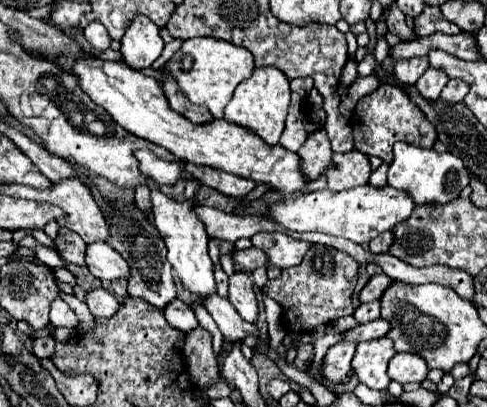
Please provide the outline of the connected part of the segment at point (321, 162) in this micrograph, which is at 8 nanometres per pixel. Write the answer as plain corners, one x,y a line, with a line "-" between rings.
325,129
309,133
307,141
299,149
299,155
303,157
303,175
309,181
317,179
329,167
331,155
333,155

